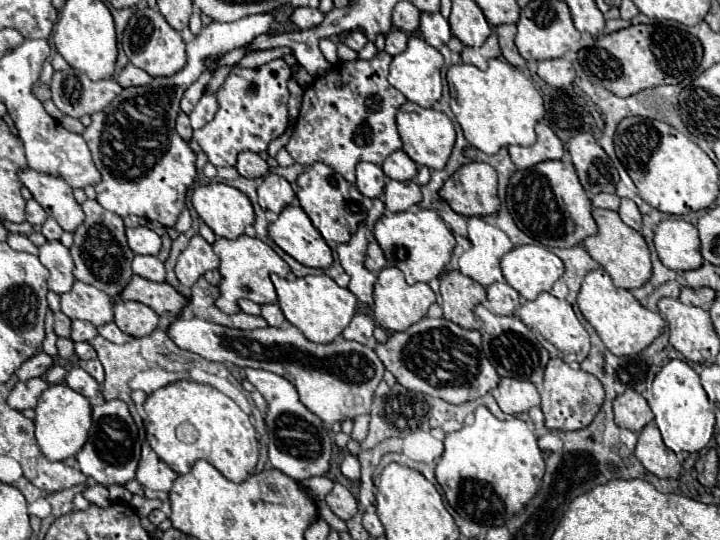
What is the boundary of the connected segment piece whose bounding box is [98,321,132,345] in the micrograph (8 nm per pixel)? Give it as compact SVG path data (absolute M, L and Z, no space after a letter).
M110 321L110 323L102 325L102 327L98 327L98 333L100 333L104 339L108 339L108 341L112 341L112 343L118 343L118 345L128 343L128 341L132 339L128 333L120 331L120 329L116 327L116 323L114 323L114 321Z

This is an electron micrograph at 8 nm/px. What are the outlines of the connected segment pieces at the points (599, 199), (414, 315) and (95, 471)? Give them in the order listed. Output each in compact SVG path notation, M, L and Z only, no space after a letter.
M598 193L598 195L592 195L592 205L594 207L602 207L602 209L612 209L616 211L618 209L618 203L620 203L620 197L618 195L610 195L610 193Z
M384 267L378 273L378 281L374 285L374 319L388 331L406 331L410 325L426 317L428 307L434 301L436 301L436 295L428 283L408 285L402 271L398 271L396 267Z
M120 399L114 401L104 401L102 405L92 409L92 429L88 435L86 445L80 449L76 455L80 463L80 471L86 477L92 477L100 485L126 485L130 479L136 475L136 465L140 459L140 439L138 439L138 429L134 425L132 415L128 413L126 403Z

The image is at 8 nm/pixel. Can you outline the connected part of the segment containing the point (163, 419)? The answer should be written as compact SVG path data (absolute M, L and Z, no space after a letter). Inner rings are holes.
M190 379L174 381L150 393L144 403L144 411L148 445L176 473L190 471L190 467L198 459L206 459L234 483L242 483L254 473L254 467L258 463L258 439L250 417L230 397L226 397L212 385L196 383ZM186 421L192 423L198 431L198 439L194 443L182 443L176 437L176 427Z

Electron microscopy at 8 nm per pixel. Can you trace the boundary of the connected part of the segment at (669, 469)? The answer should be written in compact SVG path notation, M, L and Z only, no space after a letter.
M654 423L646 425L642 433L638 435L638 445L634 451L636 459L656 477L666 477L666 479L676 479L680 477L682 465L676 459L674 451L670 451L660 437L660 431Z

